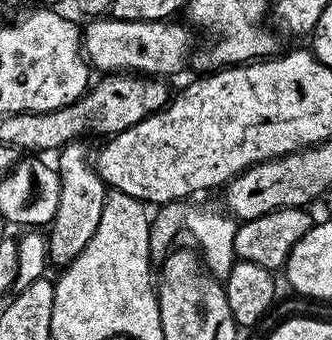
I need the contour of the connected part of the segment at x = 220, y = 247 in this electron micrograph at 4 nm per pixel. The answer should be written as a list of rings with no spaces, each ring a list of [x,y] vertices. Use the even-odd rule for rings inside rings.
[[[176,201],[162,204],[160,211],[163,212],[151,219],[151,254],[155,257],[166,256],[169,248],[176,242],[174,239],[179,227],[191,227],[196,241],[199,242],[197,247],[201,252],[203,262],[207,264],[208,271],[216,279],[226,280],[227,274],[231,272],[231,266],[237,261],[235,257],[237,220],[234,215],[226,210],[220,209],[218,211],[215,207],[202,207],[201,204],[195,202],[199,201]]]

